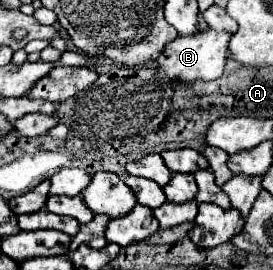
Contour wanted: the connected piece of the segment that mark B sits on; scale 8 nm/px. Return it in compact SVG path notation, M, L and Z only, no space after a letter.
M211 27L191 33L191 35L177 35L171 43L165 45L163 53L159 55L157 63L159 67L165 71L165 75L169 79L177 79L177 81L213 81L219 79L223 75L223 67L225 67L225 59L229 55L229 39L231 33L229 31L215 31Z

